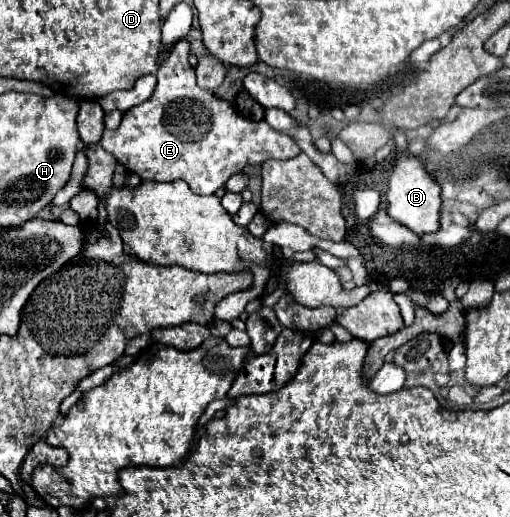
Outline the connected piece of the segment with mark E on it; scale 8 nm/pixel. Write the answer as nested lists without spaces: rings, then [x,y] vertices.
[[[176,44],[172,48],[166,62],[160,64],[156,80],[158,82],[152,96],[146,102],[126,110],[120,126],[114,132],[104,132],[100,140],[100,146],[110,152],[126,168],[126,172],[154,182],[174,182],[180,178],[196,194],[214,194],[226,184],[232,174],[242,172],[246,164],[262,164],[270,158],[290,160],[300,154],[298,144],[290,136],[272,130],[266,122],[250,122],[242,118],[234,112],[234,106],[230,102],[224,102],[212,92],[198,88],[194,68],[188,64],[188,44]]]

